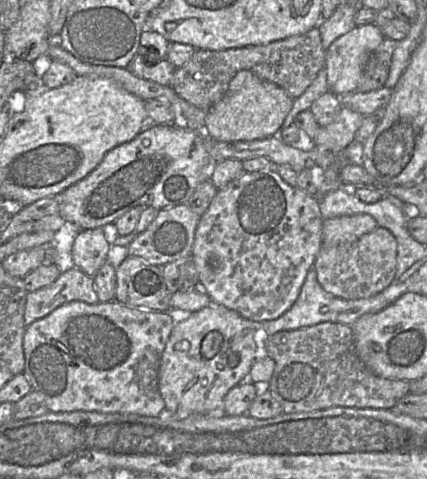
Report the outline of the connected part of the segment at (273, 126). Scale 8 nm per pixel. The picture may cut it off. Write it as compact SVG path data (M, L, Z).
M249 70L239 71L224 97L206 111L204 133L220 142L253 141L277 136L293 105L280 86L264 81Z

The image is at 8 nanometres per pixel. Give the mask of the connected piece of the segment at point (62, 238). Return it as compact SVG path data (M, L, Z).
M66 221L54 234L53 239L49 243L51 262L58 267L60 273L74 267L72 248L75 238L80 231L81 228L78 225Z

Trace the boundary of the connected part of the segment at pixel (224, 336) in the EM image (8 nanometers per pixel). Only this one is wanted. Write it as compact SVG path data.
M213 301L176 322L163 350L159 366L158 386L165 403L165 414L175 419L186 419L221 408L227 392L248 379L250 369L256 361L257 344L254 334L261 326L260 322L248 320Z

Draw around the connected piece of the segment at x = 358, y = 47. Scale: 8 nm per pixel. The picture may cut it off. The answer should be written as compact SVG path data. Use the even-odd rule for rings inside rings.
M375 24L356 26L337 38L326 50L328 90L335 95L357 91L369 57L383 39Z

